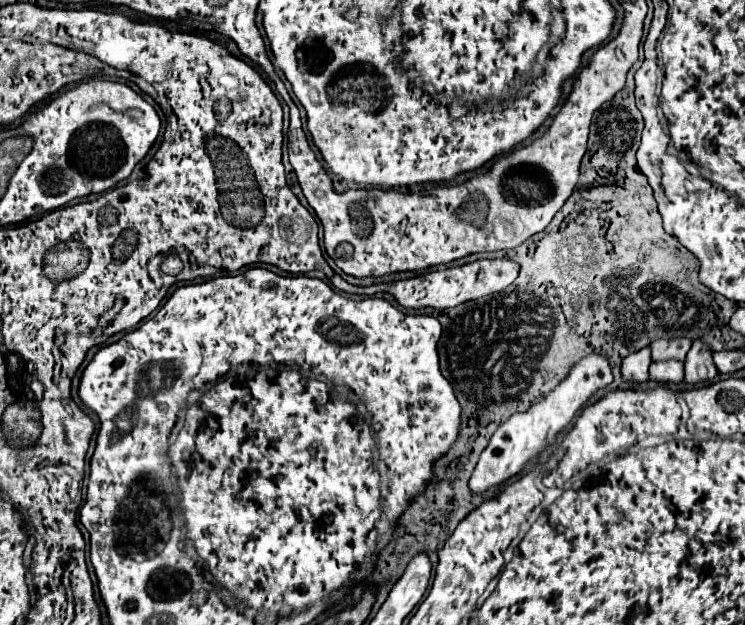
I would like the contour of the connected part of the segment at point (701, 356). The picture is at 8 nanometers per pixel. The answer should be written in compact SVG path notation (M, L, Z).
M696 340L684 360L684 382L686 384L698 384L712 380L718 374L714 362L712 362L712 350Z

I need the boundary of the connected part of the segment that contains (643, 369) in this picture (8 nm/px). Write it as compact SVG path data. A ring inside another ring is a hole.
M642 348L622 360L622 378L632 384L642 384L648 380L648 366L650 366L650 348Z

